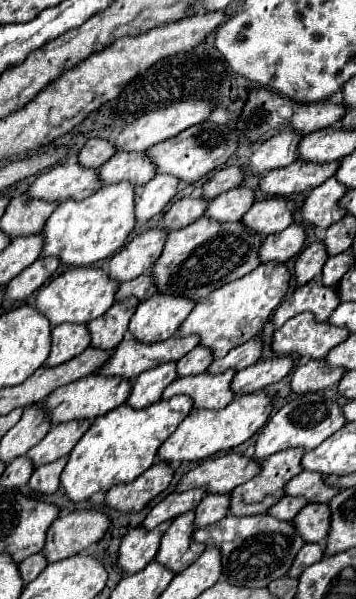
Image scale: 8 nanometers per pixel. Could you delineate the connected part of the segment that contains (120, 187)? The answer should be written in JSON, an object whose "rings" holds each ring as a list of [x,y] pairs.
{"rings":[[[131,183],[103,185],[95,195],[83,201],[65,201],[51,213],[41,231],[41,257],[59,257],[63,265],[71,267],[89,267],[101,259],[111,257],[123,247],[127,235],[135,227],[133,207],[135,187]]]}

